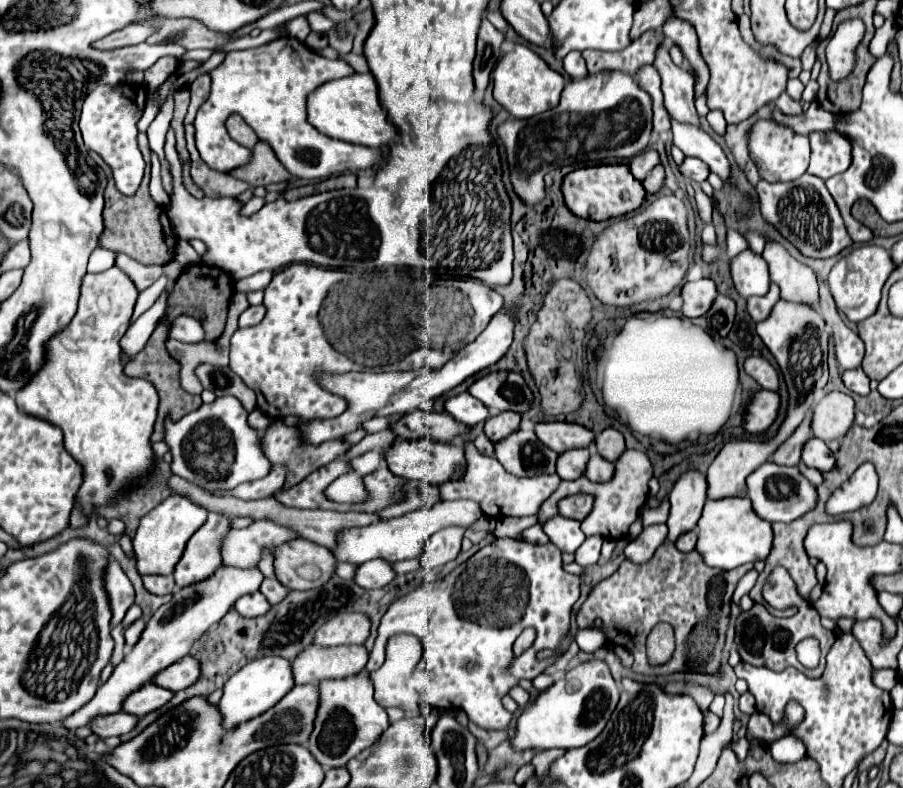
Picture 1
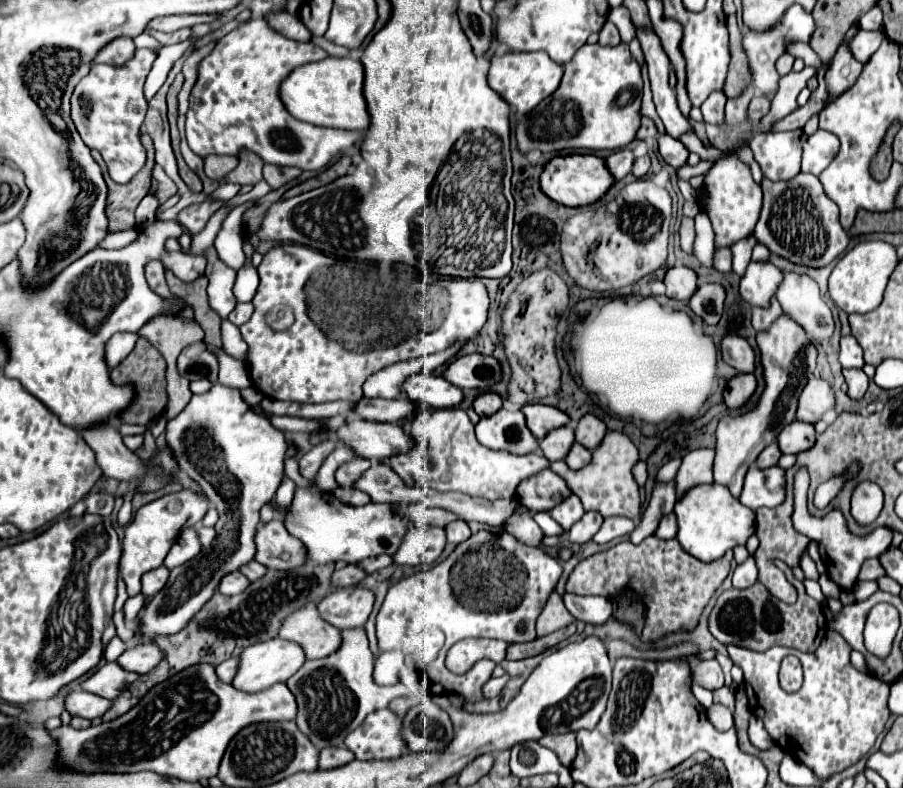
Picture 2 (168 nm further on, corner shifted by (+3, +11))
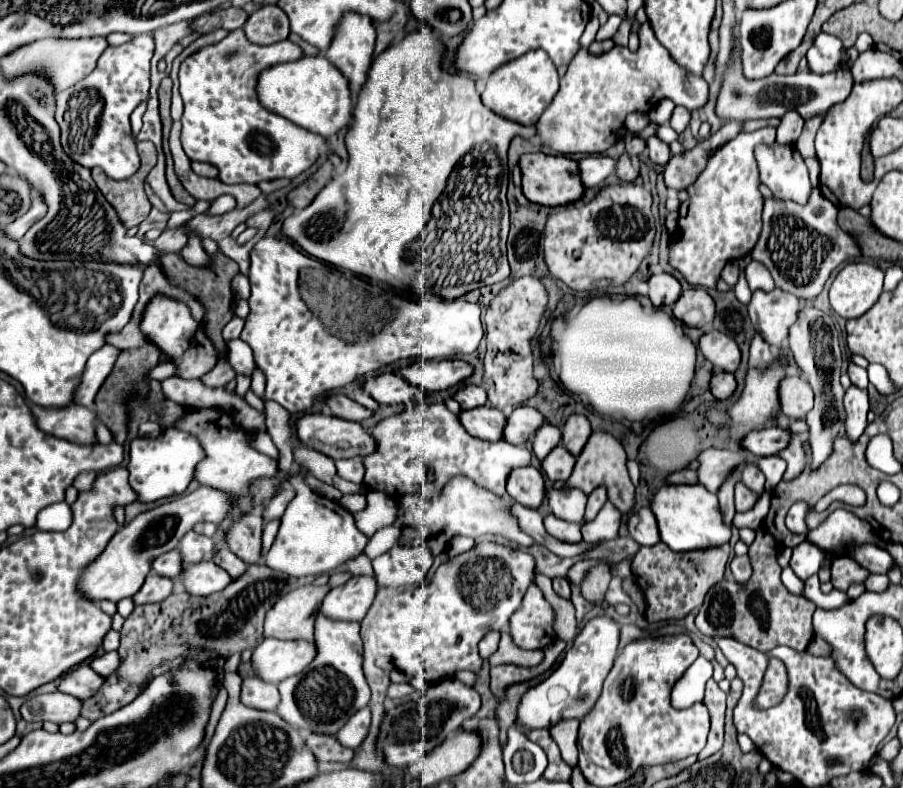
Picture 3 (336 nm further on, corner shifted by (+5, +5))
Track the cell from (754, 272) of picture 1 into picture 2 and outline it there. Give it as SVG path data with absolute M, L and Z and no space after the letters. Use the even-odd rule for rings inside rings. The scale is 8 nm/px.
M750 263L746 275L740 281L740 295L752 307L770 307L770 299L776 295L784 275L772 263Z

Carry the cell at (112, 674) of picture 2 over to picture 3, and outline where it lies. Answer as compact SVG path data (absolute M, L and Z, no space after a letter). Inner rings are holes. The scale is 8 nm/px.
M82 663L62 677L62 683L58 689L62 693L74 695L74 697L86 701L86 699L90 699L90 695L94 695L94 691L98 691L98 687L102 687L102 679L104 677L98 675L88 663Z

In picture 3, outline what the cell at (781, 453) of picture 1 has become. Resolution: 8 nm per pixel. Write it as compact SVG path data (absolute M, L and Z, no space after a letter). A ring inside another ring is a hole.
M750 463L744 471L742 471L742 483L746 483L752 491L762 493L764 491L764 475L758 469L756 463Z

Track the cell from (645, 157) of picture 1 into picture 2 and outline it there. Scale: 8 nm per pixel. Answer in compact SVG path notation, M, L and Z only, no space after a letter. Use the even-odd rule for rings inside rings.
M620 149L604 157L604 165L612 173L614 179L622 179L624 175L628 175L632 169L632 161L634 161L634 153L630 149Z

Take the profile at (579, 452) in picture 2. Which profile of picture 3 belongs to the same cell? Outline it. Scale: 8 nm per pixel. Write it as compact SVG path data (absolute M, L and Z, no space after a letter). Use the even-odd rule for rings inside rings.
M558 445L544 461L544 473L550 481L566 481L572 475L572 467L574 467L574 455L570 455L570 451L566 451L566 447Z

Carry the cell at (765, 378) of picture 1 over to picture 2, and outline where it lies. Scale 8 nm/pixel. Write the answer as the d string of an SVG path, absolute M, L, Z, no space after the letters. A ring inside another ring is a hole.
M728 335L722 339L720 343L720 351L722 351L722 359L732 365L734 369L738 369L740 373L752 373L754 371L754 351L748 345L748 341L744 337L738 335Z

